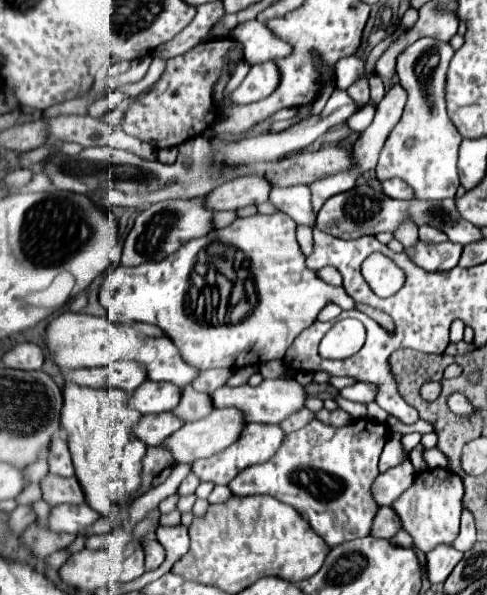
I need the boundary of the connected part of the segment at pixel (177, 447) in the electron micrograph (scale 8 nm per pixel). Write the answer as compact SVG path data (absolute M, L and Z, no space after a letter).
M225 407L225 409L215 409L211 415L199 419L199 421L191 421L185 423L179 431L175 431L163 445L167 445L173 453L173 457L179 463L193 463L201 457L209 457L213 453L219 453L221 449L229 447L231 443L239 441L241 431L245 429L247 421L243 417L243 411L235 409L235 407Z

